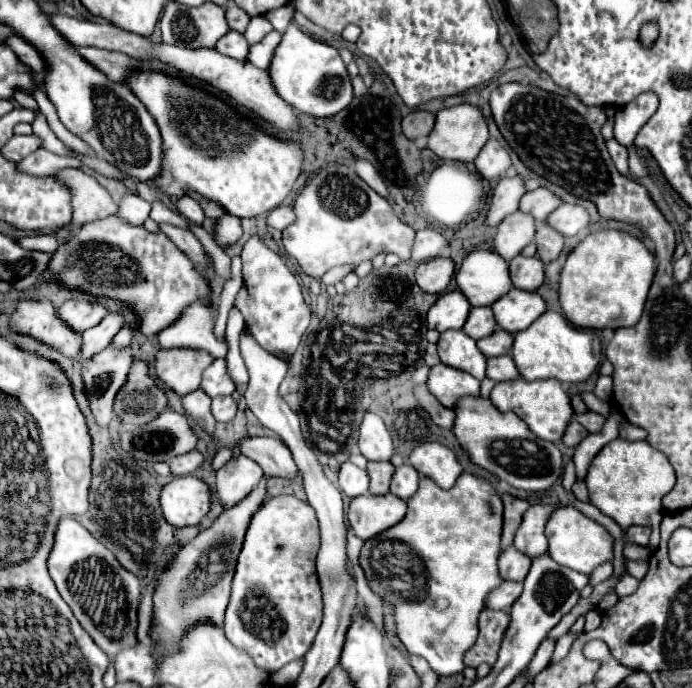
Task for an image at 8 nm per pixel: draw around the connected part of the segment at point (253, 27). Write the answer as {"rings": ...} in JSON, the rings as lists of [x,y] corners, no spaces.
{"rings":[[[255,16],[255,18],[251,18],[251,22],[249,22],[247,30],[245,30],[245,38],[247,38],[249,44],[255,44],[255,42],[259,42],[265,34],[269,34],[271,30],[273,30],[273,26],[265,20],[265,16]]]}

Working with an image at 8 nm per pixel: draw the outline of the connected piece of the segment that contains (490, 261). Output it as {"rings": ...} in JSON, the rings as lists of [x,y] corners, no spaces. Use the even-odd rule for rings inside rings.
{"rings":[[[489,250],[471,252],[455,274],[455,280],[471,306],[491,306],[493,300],[511,288],[507,262]]]}

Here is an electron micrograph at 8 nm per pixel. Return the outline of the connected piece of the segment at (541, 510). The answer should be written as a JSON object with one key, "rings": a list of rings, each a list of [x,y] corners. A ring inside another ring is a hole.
{"rings":[[[545,504],[531,506],[525,512],[523,522],[515,534],[515,548],[521,554],[529,556],[531,560],[535,560],[547,552],[547,540],[543,534],[543,526],[545,526],[545,520],[549,518],[551,510],[553,510],[553,506],[545,506]]]}

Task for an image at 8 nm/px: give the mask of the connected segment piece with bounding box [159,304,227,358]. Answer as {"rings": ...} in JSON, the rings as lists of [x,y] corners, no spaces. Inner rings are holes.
{"rings":[[[191,304],[181,316],[183,320],[175,326],[159,332],[159,348],[189,348],[189,350],[205,350],[215,358],[225,358],[227,342],[220,342],[213,336],[213,318],[217,308],[213,304]]]}

